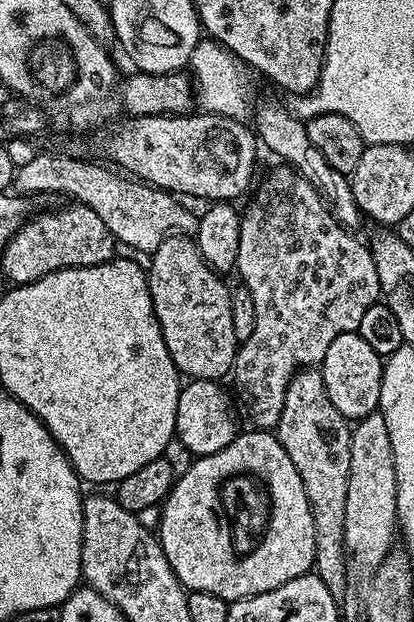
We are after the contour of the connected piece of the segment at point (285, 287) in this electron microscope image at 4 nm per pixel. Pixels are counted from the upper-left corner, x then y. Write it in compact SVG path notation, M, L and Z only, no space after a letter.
M316 188L312 190L312 203L304 203L304 211L312 211L312 219L288 215L284 227L280 227L280 235L268 231L268 227L260 227L264 219L241 216L245 223L252 223L252 231L239 229L236 271L241 284L252 295L256 323L250 339L237 348L230 373L244 409L253 421L251 424L261 430L275 428L281 419L286 389L296 372L323 364L326 350L334 338L346 332L357 332L366 309L381 296L378 271L369 246L332 217Z

